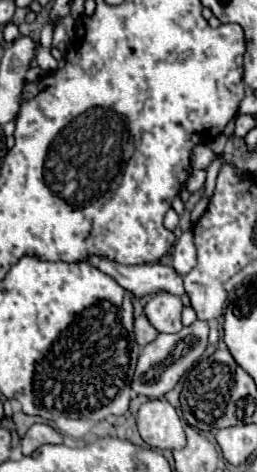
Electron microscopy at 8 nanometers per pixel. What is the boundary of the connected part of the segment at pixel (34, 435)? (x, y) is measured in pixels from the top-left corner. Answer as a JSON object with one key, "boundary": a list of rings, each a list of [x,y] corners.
{"boundary":[[[36,423],[22,437],[22,453],[32,455],[44,443],[62,443],[62,435],[56,429],[52,429],[50,425]]]}

